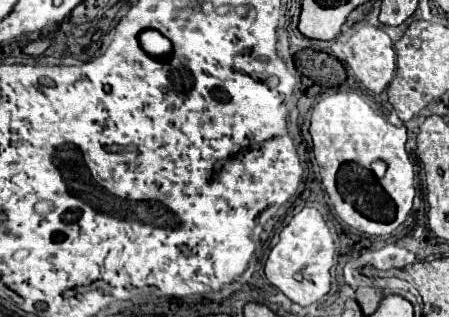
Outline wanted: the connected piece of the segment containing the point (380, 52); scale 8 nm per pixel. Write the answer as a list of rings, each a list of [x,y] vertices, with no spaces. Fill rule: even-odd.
[[[362,25],[344,43],[344,55],[356,79],[372,93],[382,93],[394,77],[394,43],[380,27]]]

